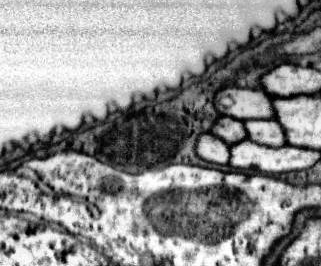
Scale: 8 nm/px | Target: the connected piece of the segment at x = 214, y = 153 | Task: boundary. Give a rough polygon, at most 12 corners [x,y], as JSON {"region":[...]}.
{"region":[[202,134],[196,152],[202,160],[226,166],[230,146]]}

